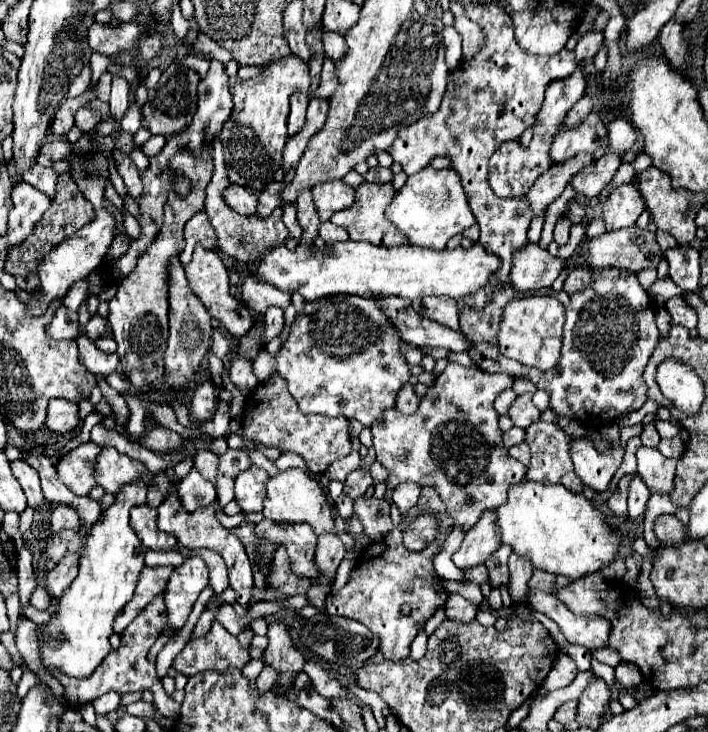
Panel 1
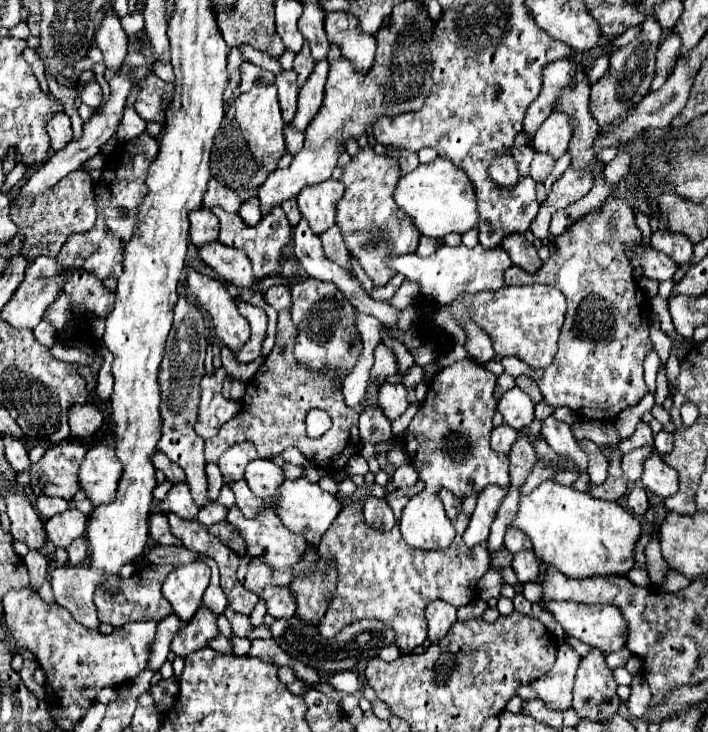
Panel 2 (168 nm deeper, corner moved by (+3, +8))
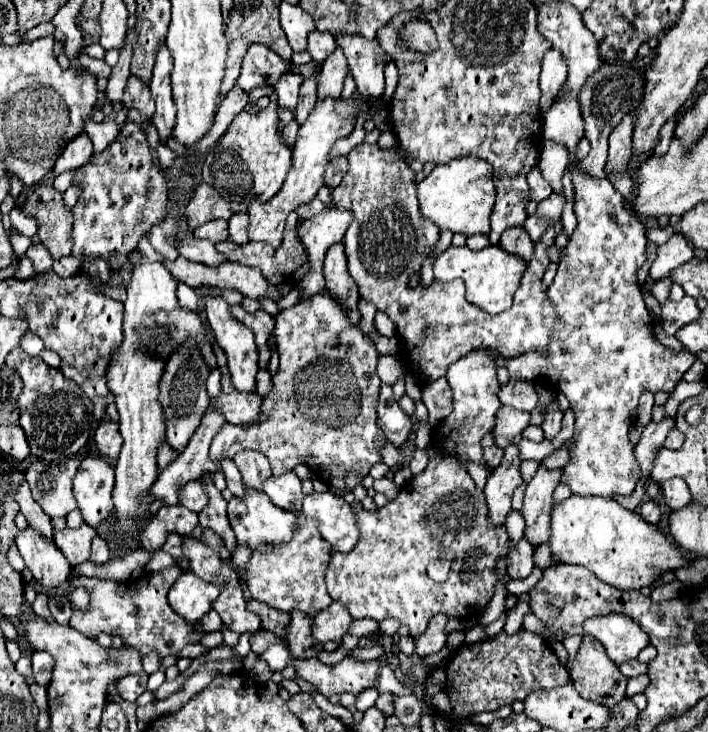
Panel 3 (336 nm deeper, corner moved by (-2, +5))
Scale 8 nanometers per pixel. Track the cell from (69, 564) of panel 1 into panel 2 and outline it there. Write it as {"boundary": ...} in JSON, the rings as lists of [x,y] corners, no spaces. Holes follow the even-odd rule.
{"boundary":[[[75,539],[69,547],[67,547],[67,555],[69,555],[69,559],[67,559],[67,565],[79,565],[79,563],[83,563],[85,561],[85,541],[83,539]]]}

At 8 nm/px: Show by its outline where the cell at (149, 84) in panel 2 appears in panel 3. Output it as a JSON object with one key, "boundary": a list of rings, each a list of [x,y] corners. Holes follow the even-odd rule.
{"boundary":[[[136,76],[128,78],[128,84],[126,84],[124,96],[122,96],[122,104],[128,108],[136,108],[140,112],[146,112],[148,116],[154,114],[154,100],[150,96],[148,84],[138,80]]]}

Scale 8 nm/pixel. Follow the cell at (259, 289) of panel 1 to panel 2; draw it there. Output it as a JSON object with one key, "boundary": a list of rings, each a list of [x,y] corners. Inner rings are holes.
{"boundary":[[[213,241],[199,249],[199,257],[219,273],[223,281],[233,283],[237,289],[251,289],[255,283],[255,277],[251,273],[251,263],[241,253],[241,249],[233,249],[227,245],[221,245],[219,241]]]}

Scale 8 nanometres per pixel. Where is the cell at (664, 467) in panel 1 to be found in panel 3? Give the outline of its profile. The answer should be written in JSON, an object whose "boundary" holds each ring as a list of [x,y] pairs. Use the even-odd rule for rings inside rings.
{"boundary":[[[670,478],[670,480],[662,482],[660,488],[662,488],[666,504],[672,510],[680,510],[680,508],[684,508],[692,502],[692,494],[690,494],[690,490],[688,490],[688,486],[684,484],[682,478]]]}

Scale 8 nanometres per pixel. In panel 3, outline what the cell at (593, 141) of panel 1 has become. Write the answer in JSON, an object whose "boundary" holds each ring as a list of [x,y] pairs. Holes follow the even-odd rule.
{"boundary":[[[538,168],[528,172],[528,186],[530,186],[530,200],[534,200],[534,202],[540,202],[552,194],[550,184],[542,178]]]}

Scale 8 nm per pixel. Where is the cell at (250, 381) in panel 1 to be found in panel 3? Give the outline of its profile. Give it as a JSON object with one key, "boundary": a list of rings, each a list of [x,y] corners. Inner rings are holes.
{"boundary":[[[208,410],[208,412],[204,414],[202,424],[198,426],[198,432],[194,432],[194,436],[190,438],[190,442],[188,442],[188,446],[184,448],[184,452],[178,454],[178,458],[176,458],[174,462],[170,462],[170,464],[158,474],[158,480],[156,480],[154,486],[150,488],[150,498],[148,498],[150,502],[152,502],[152,500],[162,500],[166,506],[176,506],[176,504],[178,504],[178,490],[180,490],[186,482],[190,482],[190,480],[200,480],[204,472],[216,472],[216,470],[218,470],[218,464],[210,458],[208,448],[210,448],[212,438],[218,434],[218,430],[222,428],[224,422],[226,422],[226,420],[224,420],[222,414],[216,412],[216,410]]]}

